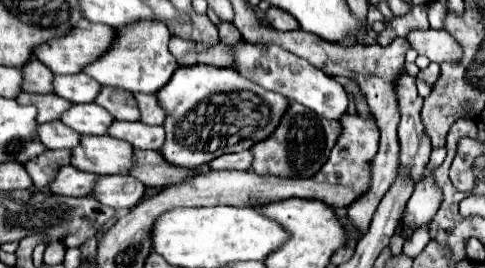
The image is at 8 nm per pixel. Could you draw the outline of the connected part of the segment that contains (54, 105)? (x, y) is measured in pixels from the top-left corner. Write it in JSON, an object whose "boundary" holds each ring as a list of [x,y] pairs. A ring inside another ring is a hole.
{"boundary":[[[24,91],[16,97],[16,103],[34,105],[38,109],[38,117],[36,117],[38,123],[48,123],[48,121],[58,119],[72,105],[72,103],[68,103],[66,99],[62,99],[54,93],[36,95],[36,93],[24,93]]]}

